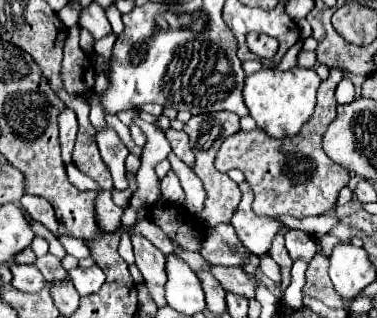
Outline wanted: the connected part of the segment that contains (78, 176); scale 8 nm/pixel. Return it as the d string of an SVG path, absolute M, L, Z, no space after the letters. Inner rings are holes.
M71 163L71 165L67 165L67 175L69 175L69 181L77 187L77 189L81 189L81 191L91 191L91 189L99 189L97 187L97 183L93 183L93 179L89 179L89 177L85 177L81 171L77 171L77 167Z

